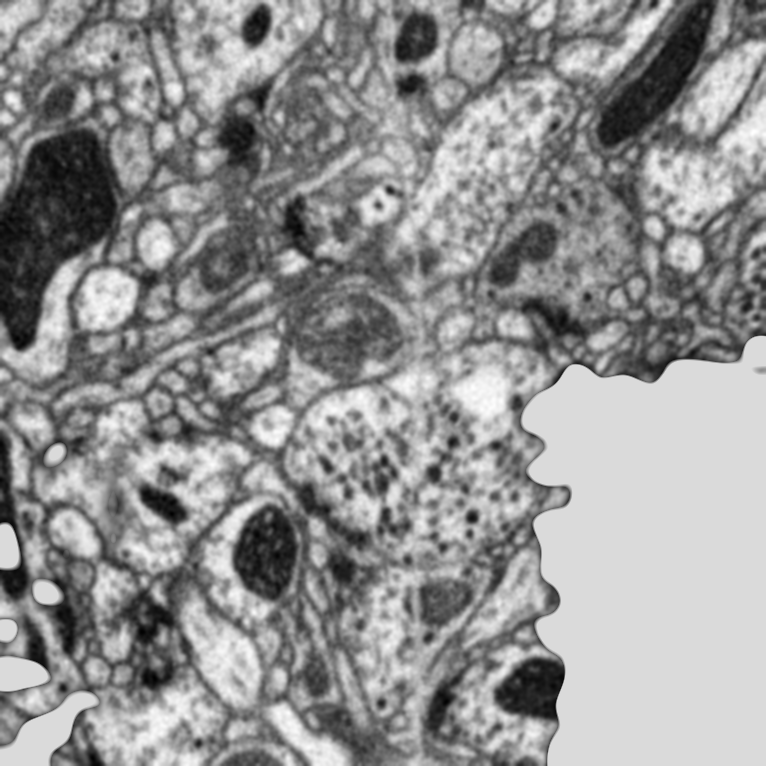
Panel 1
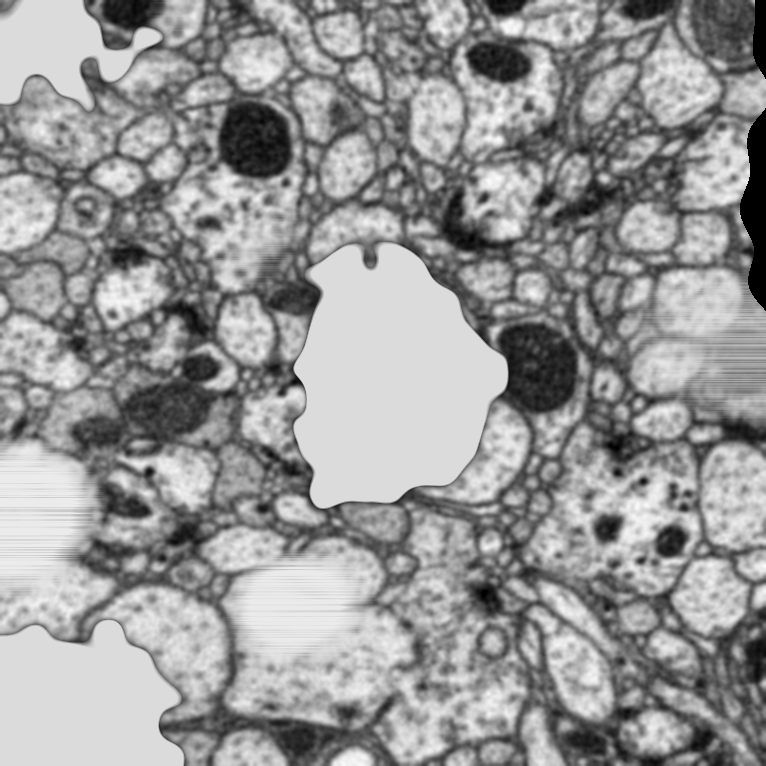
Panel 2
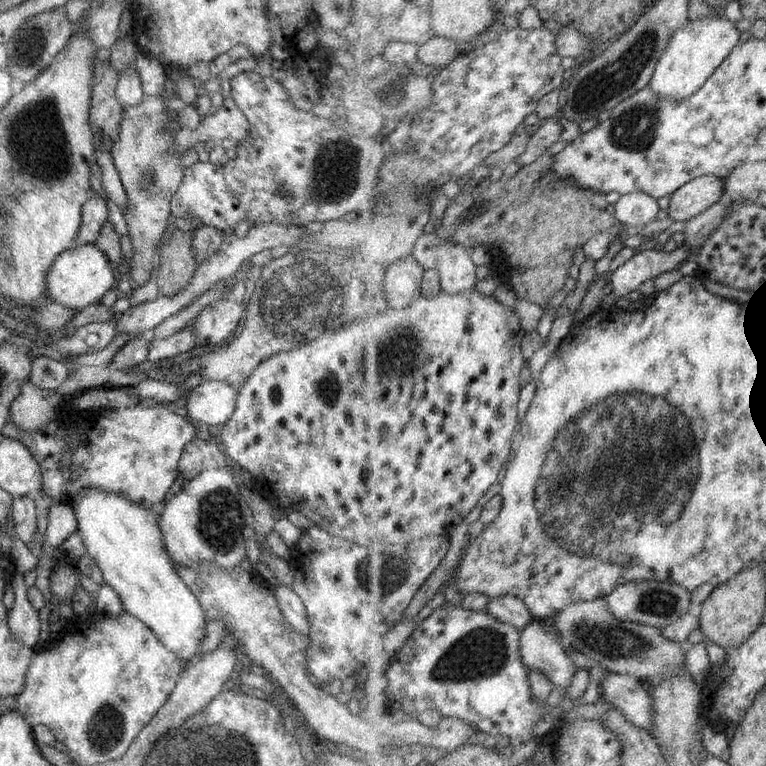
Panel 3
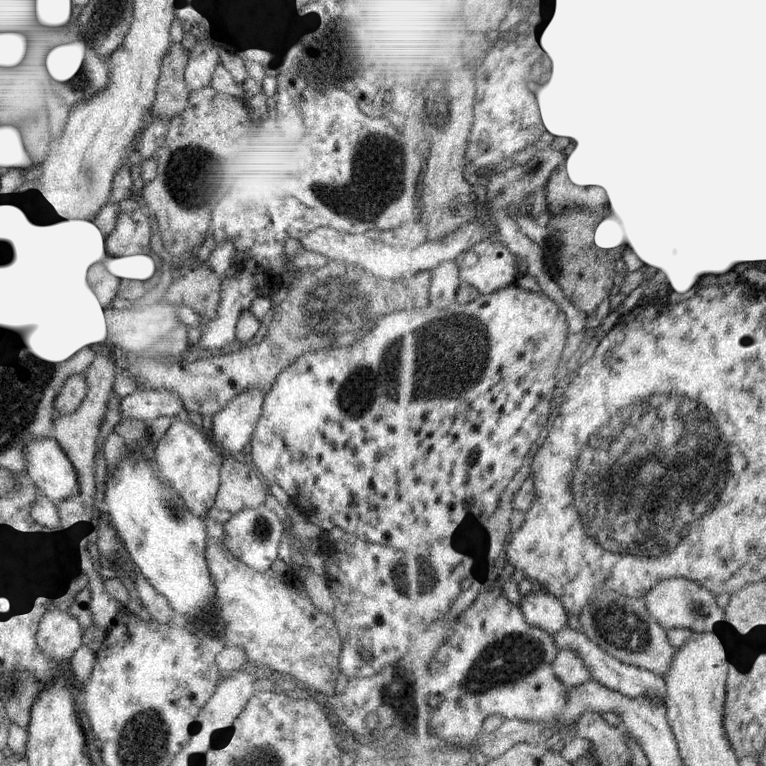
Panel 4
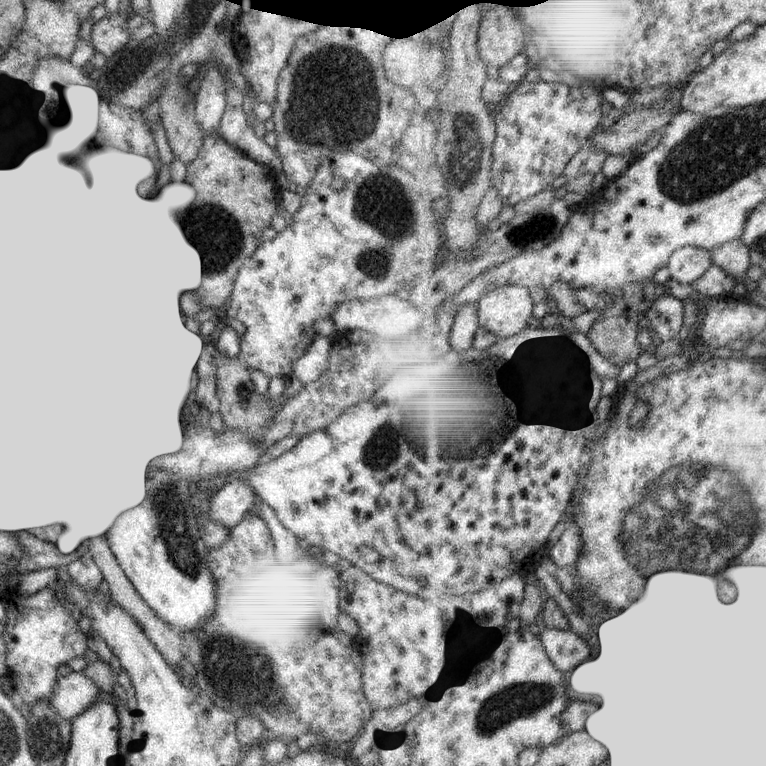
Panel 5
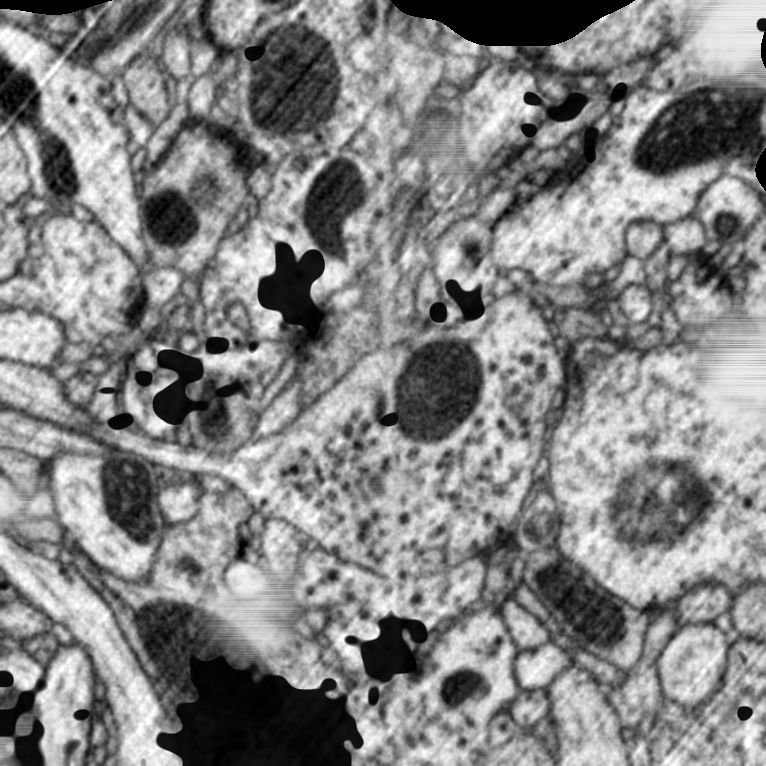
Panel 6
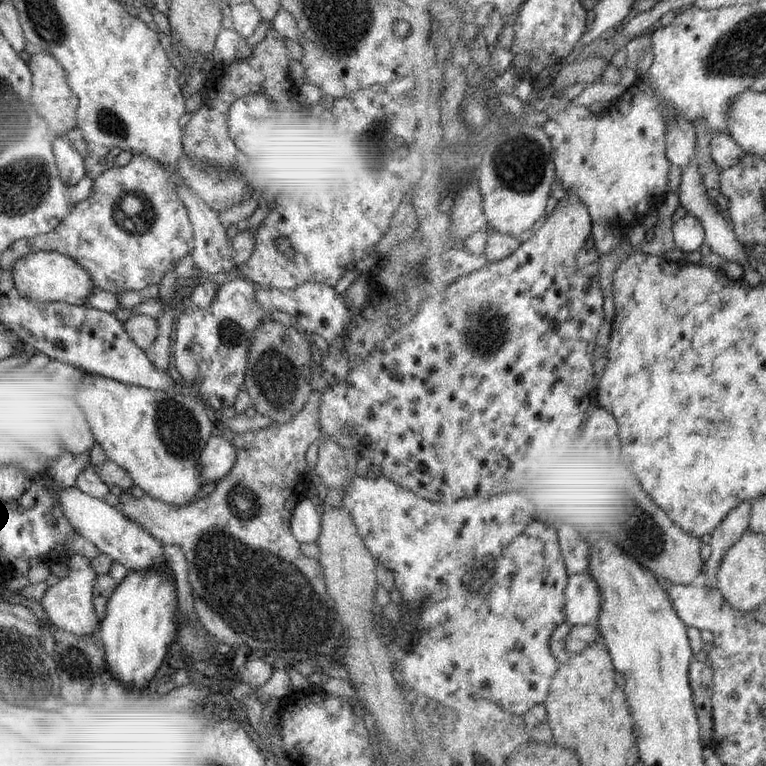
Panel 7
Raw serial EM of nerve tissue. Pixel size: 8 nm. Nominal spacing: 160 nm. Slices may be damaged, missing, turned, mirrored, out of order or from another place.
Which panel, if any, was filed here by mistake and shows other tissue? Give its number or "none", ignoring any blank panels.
2

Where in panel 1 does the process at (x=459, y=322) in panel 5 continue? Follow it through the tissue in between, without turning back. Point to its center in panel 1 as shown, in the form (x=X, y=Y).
(x=456, y=329)

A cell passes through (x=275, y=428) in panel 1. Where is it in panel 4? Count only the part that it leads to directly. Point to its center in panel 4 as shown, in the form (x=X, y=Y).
(x=230, y=433)

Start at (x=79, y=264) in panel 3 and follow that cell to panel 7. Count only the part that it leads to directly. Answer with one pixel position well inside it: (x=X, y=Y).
(x=50, y=277)

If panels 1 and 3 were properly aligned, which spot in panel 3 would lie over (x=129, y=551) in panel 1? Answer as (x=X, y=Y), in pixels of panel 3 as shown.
(x=77, y=500)

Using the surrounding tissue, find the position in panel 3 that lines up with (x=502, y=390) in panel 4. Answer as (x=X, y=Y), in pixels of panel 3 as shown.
(x=469, y=393)

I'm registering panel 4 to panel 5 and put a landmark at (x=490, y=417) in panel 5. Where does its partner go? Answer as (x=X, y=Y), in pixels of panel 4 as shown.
(x=465, y=360)

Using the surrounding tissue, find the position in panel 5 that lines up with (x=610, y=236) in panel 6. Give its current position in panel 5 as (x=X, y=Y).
(x=649, y=251)

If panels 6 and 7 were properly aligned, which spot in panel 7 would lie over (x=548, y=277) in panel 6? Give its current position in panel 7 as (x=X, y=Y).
(x=593, y=207)

